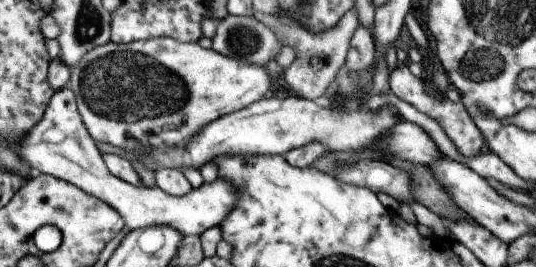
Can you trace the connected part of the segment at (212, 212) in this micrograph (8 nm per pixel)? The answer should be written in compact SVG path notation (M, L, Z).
M69 86L54 91L44 119L20 141L20 155L32 166L36 173L47 173L70 181L85 192L107 201L126 220L132 230L155 225L167 225L179 230L184 236L202 236L211 227L220 226L229 218L235 203L241 199L242 192L226 180L203 184L182 197L171 196L161 187L147 188L135 186L115 176L108 168L104 156L99 152L95 139L87 130L78 107L78 99Z

